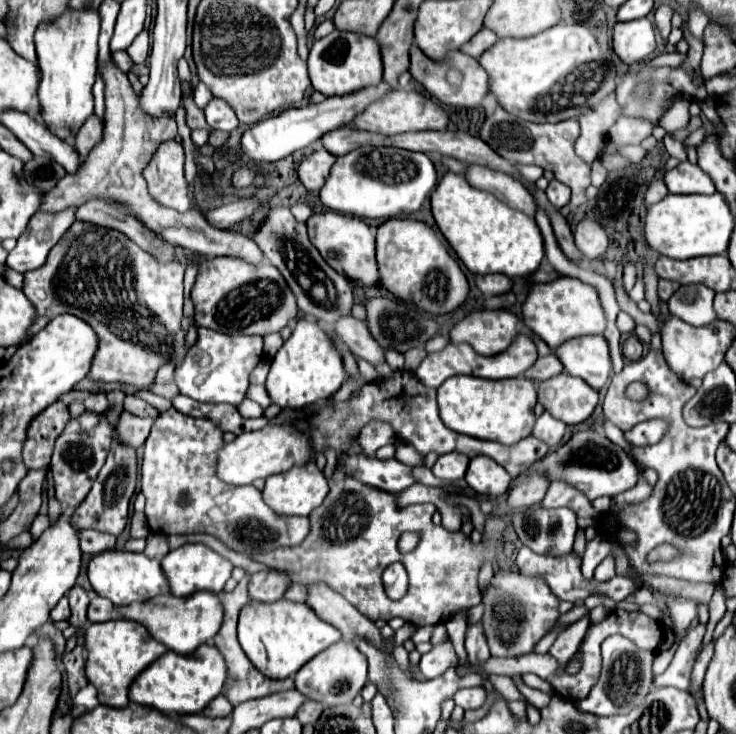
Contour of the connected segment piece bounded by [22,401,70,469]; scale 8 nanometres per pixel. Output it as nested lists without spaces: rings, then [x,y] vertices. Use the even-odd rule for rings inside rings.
[[[54,401],[54,405],[50,405],[48,409],[44,409],[44,413],[38,413],[38,417],[32,419],[32,425],[28,425],[28,439],[24,441],[22,449],[26,469],[48,467],[54,441],[62,433],[68,419],[68,407],[62,401]]]

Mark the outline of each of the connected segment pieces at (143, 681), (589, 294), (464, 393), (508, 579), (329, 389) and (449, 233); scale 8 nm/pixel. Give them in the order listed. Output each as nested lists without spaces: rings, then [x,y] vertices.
[[[200,645],[190,655],[178,655],[174,651],[166,651],[160,655],[136,681],[132,681],[132,689],[128,693],[130,701],[156,707],[168,715],[186,715],[186,713],[202,713],[204,707],[220,695],[220,689],[226,679],[226,663],[220,651],[214,645]]]
[[[558,277],[550,283],[534,283],[524,305],[522,305],[524,325],[538,337],[542,337],[550,349],[556,349],[560,343],[580,337],[580,335],[598,335],[606,329],[604,311],[598,299],[598,293],[592,285],[582,283],[574,277]]]
[[[456,375],[438,387],[438,409],[444,425],[456,433],[476,439],[490,439],[512,445],[532,433],[536,387],[526,377],[488,381],[468,375]]]
[[[494,571],[490,585],[482,595],[484,613],[480,625],[484,629],[492,657],[516,657],[534,651],[536,643],[556,625],[558,597],[540,581],[540,577],[528,577],[520,571]]]
[[[300,319],[290,339],[276,353],[266,379],[266,391],[280,409],[304,409],[334,395],[346,379],[340,353],[334,349],[328,333],[314,319]]]
[[[448,171],[436,185],[430,205],[440,233],[472,273],[504,273],[508,277],[522,277],[538,269],[544,257],[544,241],[536,221],[526,217],[522,211],[510,209],[492,193],[474,189],[468,185],[464,175]]]

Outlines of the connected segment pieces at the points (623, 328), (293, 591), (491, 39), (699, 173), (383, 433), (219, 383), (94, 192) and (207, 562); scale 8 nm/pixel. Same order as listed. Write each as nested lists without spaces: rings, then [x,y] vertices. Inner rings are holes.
[[[620,311],[618,313],[618,321],[616,321],[616,325],[618,325],[618,329],[620,329],[620,333],[632,333],[634,331],[634,319],[628,315],[628,313],[624,313],[624,311]]]
[[[292,583],[290,585],[290,589],[286,591],[286,599],[290,599],[290,601],[298,601],[298,603],[306,603],[306,587],[304,585],[298,585],[298,583]]]
[[[480,29],[480,33],[476,33],[476,37],[472,37],[472,41],[464,43],[460,47],[462,53],[468,53],[470,57],[480,57],[488,47],[492,47],[498,41],[496,33],[492,33],[490,29]]]
[[[684,161],[678,167],[666,171],[664,183],[666,183],[670,193],[712,195],[716,191],[712,179],[698,165],[692,165],[688,161]]]
[[[372,421],[372,425],[364,425],[360,431],[360,445],[366,455],[374,455],[378,447],[394,443],[396,435],[392,433],[392,425],[380,425],[378,421]]]
[[[198,329],[198,339],[188,351],[182,365],[174,371],[180,393],[204,403],[230,403],[240,405],[246,397],[248,377],[262,361],[262,337],[258,335],[224,335],[212,329]]]
[[[112,59],[108,61],[108,65],[98,63],[98,75],[104,77],[104,87],[106,87],[104,89],[104,101],[106,101],[104,139],[90,151],[88,159],[82,163],[76,175],[66,175],[52,191],[44,195],[40,209],[56,213],[68,207],[78,207],[84,201],[92,201],[92,199],[116,201],[116,205],[128,205],[128,209],[132,209],[132,213],[136,213],[136,217],[140,217],[140,221],[148,225],[148,229],[152,229],[154,233],[160,233],[164,239],[192,253],[200,253],[206,257],[226,255],[226,257],[238,257],[248,263],[264,263],[266,257],[264,253],[260,253],[258,245],[252,239],[240,233],[222,231],[208,225],[208,221],[200,211],[176,213],[174,209],[156,205],[156,201],[152,201],[146,189],[146,181],[142,177],[142,169],[146,167],[144,163],[150,161],[158,143],[176,137],[176,131],[178,131],[176,121],[172,117],[160,117],[156,121],[152,121],[150,117],[144,117],[144,113],[140,113],[140,101],[128,81],[128,75],[120,71]]]
[[[186,543],[178,549],[172,549],[164,559],[162,559],[162,571],[168,579],[168,587],[170,593],[176,597],[188,597],[196,591],[212,591],[212,593],[220,593],[226,585],[226,581],[230,579],[232,573],[232,563],[218,555],[216,551],[212,551],[210,547],[202,545],[202,543]]]

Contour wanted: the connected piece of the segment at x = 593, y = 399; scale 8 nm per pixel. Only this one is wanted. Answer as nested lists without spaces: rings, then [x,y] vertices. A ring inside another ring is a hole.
[[[560,373],[538,385],[538,403],[558,421],[578,425],[592,415],[598,403],[598,393],[588,387],[586,381]]]

